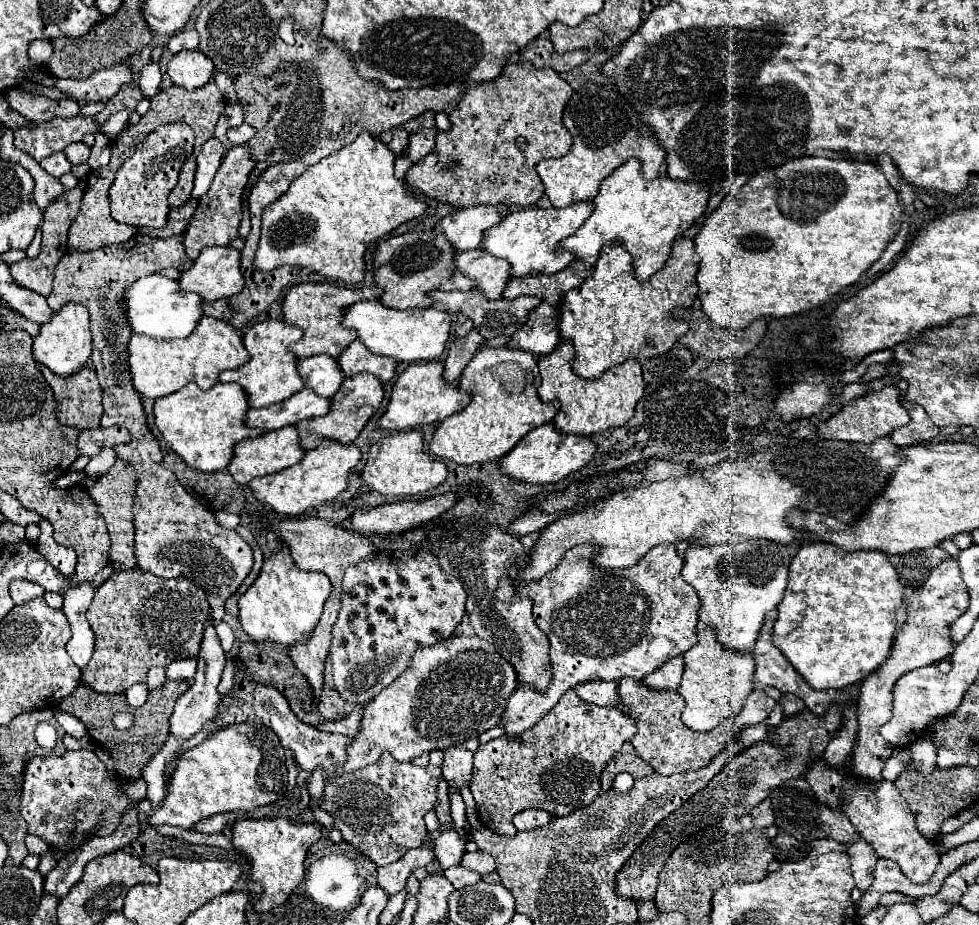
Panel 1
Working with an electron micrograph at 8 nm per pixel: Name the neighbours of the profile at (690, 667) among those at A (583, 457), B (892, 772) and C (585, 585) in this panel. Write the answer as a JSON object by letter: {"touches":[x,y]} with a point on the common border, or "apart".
{"A":"apart","B":"apart","C":{"touches":[693,644]}}

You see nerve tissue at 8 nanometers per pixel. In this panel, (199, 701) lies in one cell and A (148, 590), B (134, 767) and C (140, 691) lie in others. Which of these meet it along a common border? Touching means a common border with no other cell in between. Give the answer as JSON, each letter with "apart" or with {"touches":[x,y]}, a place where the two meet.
{"A":{"touches":[202,635]},"B":{"touches":[172,710]},"C":"apart"}

